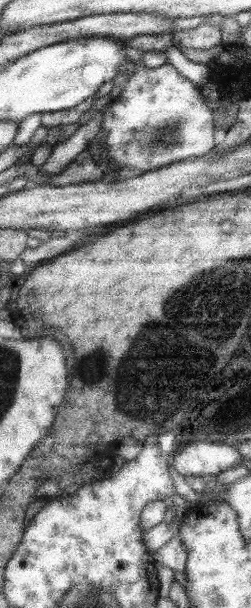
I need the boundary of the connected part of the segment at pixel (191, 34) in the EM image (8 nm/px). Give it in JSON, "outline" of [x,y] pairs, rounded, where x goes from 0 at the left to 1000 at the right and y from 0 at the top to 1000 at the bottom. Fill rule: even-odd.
{"outline":[[[817,36],[781,46],[693,51],[685,69],[713,81],[825,82],[880,71],[880,46]]]}

